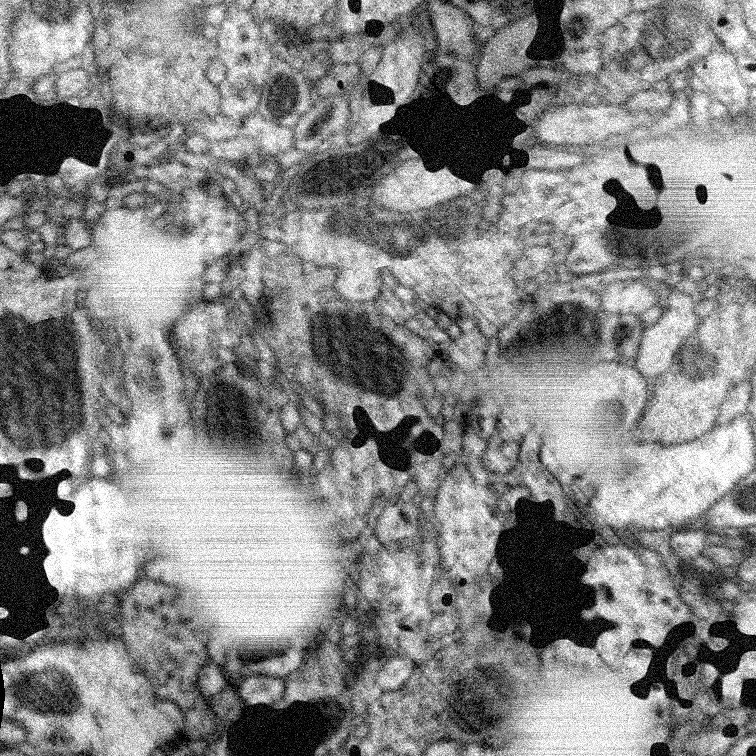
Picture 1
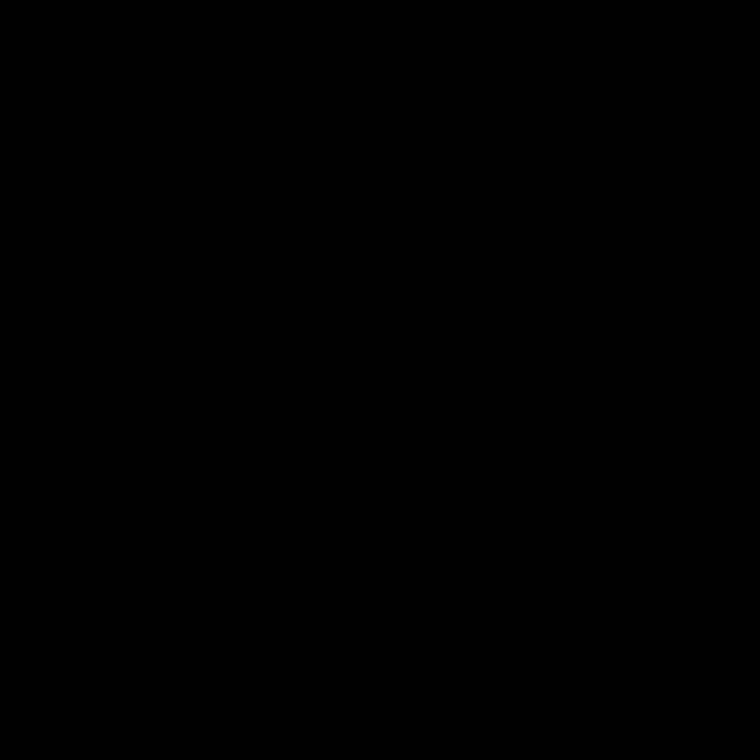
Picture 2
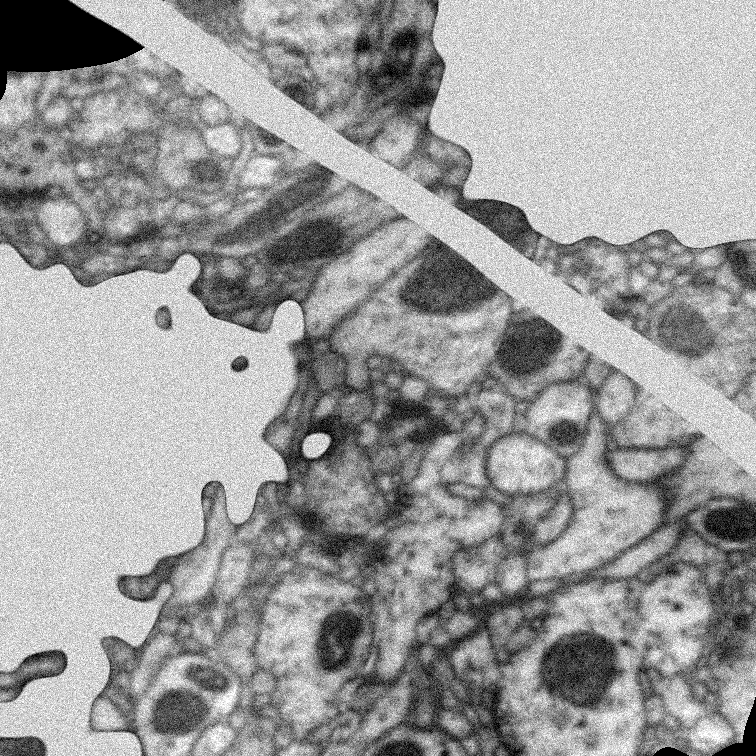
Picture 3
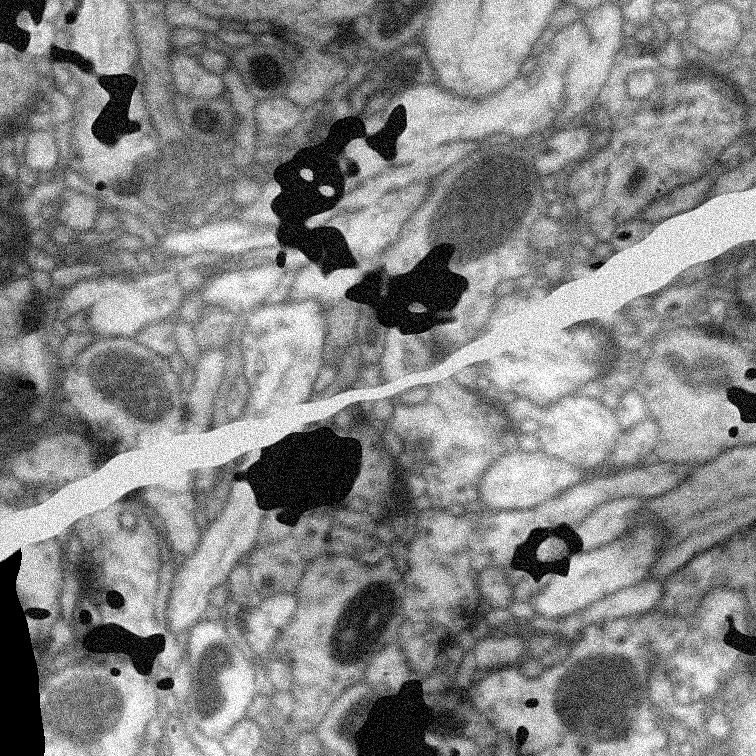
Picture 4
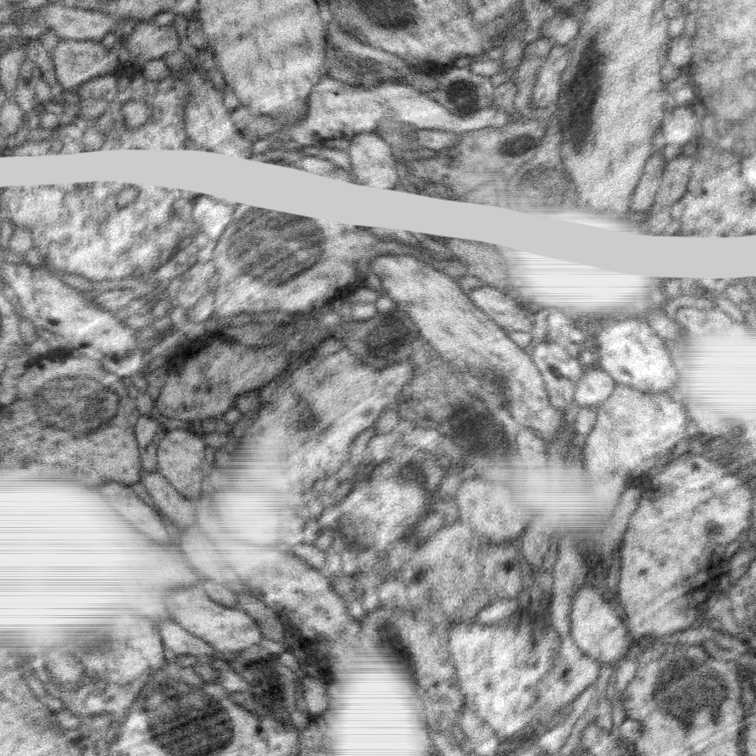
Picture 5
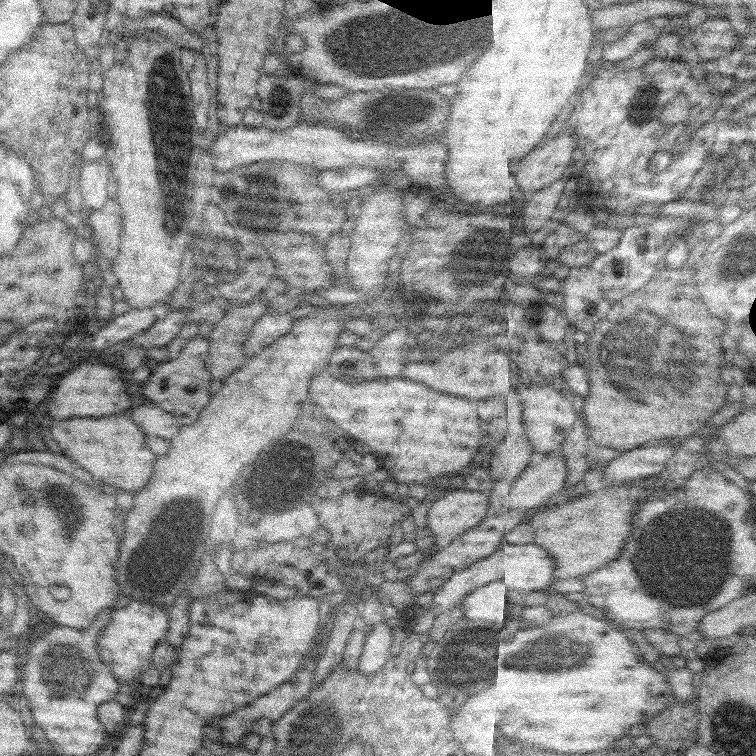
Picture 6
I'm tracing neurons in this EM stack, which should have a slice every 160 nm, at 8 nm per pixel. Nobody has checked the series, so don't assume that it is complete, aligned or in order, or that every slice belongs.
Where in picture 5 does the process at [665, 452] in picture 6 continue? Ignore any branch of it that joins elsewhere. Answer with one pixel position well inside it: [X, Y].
[122, 500]

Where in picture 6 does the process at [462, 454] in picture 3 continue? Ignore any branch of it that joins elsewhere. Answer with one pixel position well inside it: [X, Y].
[415, 437]

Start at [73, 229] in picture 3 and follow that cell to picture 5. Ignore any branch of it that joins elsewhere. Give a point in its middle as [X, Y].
[680, 125]

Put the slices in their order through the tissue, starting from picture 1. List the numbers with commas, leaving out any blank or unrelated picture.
1, 3, 4, 5, 6

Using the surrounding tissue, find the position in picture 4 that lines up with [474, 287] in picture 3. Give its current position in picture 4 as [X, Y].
[491, 228]

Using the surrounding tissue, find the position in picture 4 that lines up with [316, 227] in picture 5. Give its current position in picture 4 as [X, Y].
[443, 197]

